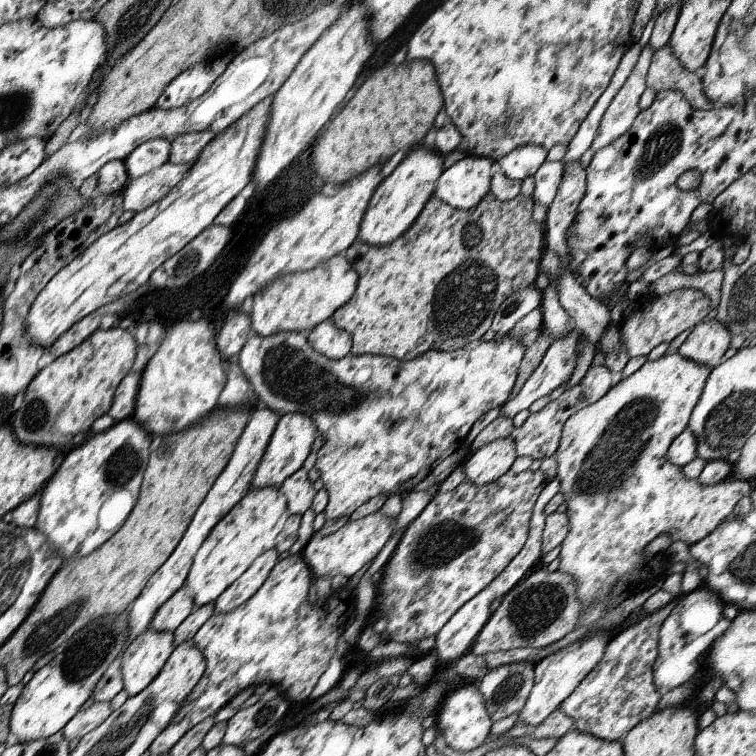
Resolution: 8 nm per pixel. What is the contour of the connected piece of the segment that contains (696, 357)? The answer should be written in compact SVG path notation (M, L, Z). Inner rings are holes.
M718 319L702 321L691 329L678 352L687 359L713 369L722 362L722 356L729 348L730 339L731 332L728 327Z

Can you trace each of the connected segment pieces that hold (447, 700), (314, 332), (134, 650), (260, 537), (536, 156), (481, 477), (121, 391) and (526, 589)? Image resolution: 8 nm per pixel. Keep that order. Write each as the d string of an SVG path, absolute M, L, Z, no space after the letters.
M477 684L459 685L446 694L436 713L436 729L444 735L447 746L460 752L468 752L482 745L490 734L493 722L486 708L485 698Z
M331 318L318 323L305 335L312 348L329 359L341 359L352 348L350 334L345 330L339 329Z
M148 627L143 633L140 633L121 654L121 671L123 676L124 690L133 697L141 693L142 690L158 676L164 664L175 649L174 635L172 631L154 630Z
M280 486L251 488L242 500L233 506L203 540L194 555L186 586L191 590L196 608L215 600L263 552L275 546L278 533L282 532L289 517L286 497Z
M530 143L517 146L506 156L499 158L497 162L500 164L500 170L508 178L522 182L528 176L534 176L534 173L546 160L547 154L546 147Z
M514 436L494 439L477 451L469 452L462 461L467 480L477 485L488 484L498 480L510 470L518 456Z
M141 372L128 373L117 386L110 410L98 417L91 425L110 428L115 422L132 417L140 384Z
M539 566L530 574L520 580L520 582L503 596L498 609L490 615L484 628L478 633L469 650L476 656L485 656L489 652L498 652L498 650L510 650L512 648L542 648L548 646L560 638L564 638L568 632L572 632L579 622L583 604L577 597L577 586L575 578L570 573L562 571L549 572L546 568Z

